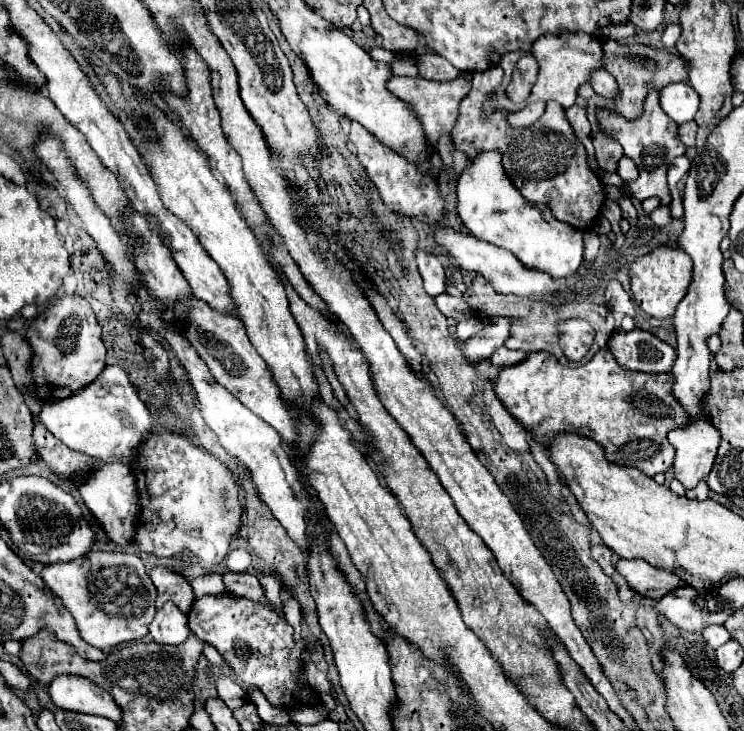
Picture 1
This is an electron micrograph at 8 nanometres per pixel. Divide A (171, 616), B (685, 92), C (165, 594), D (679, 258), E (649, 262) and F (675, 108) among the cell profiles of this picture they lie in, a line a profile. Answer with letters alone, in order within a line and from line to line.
A
B F
C
D E

